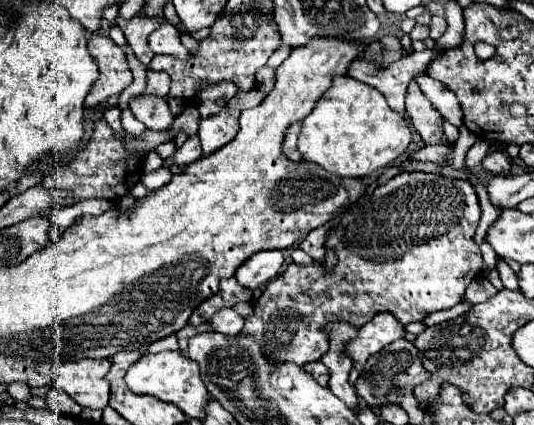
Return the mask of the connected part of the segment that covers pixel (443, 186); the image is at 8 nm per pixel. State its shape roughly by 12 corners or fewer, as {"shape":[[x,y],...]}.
{"shape":[[403,172],[243,326],[321,360],[327,322],[421,322],[481,276],[467,180]]}

